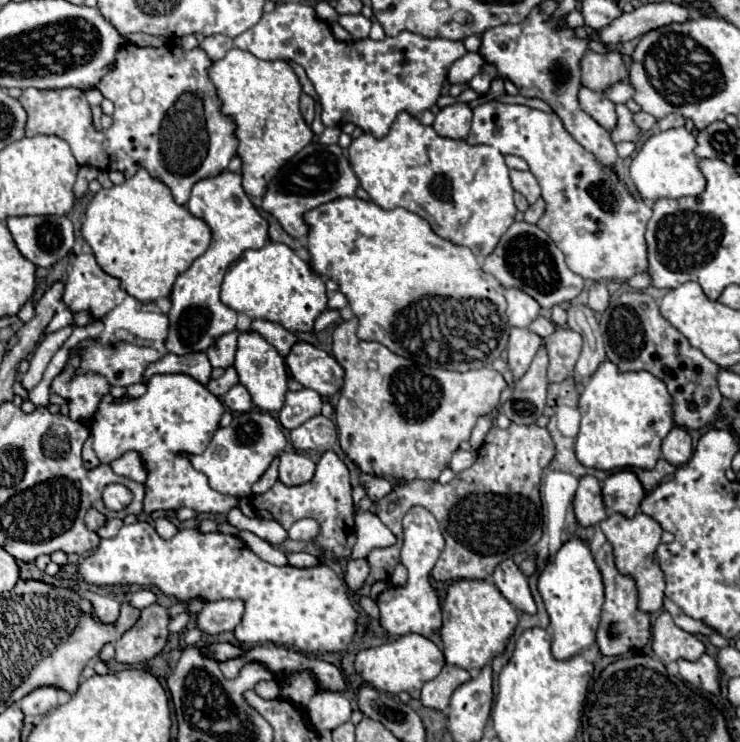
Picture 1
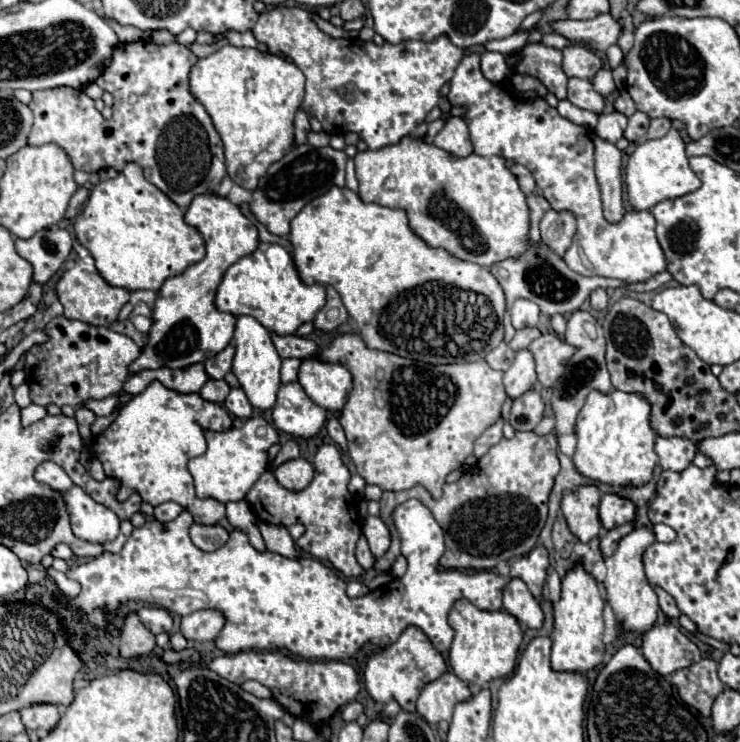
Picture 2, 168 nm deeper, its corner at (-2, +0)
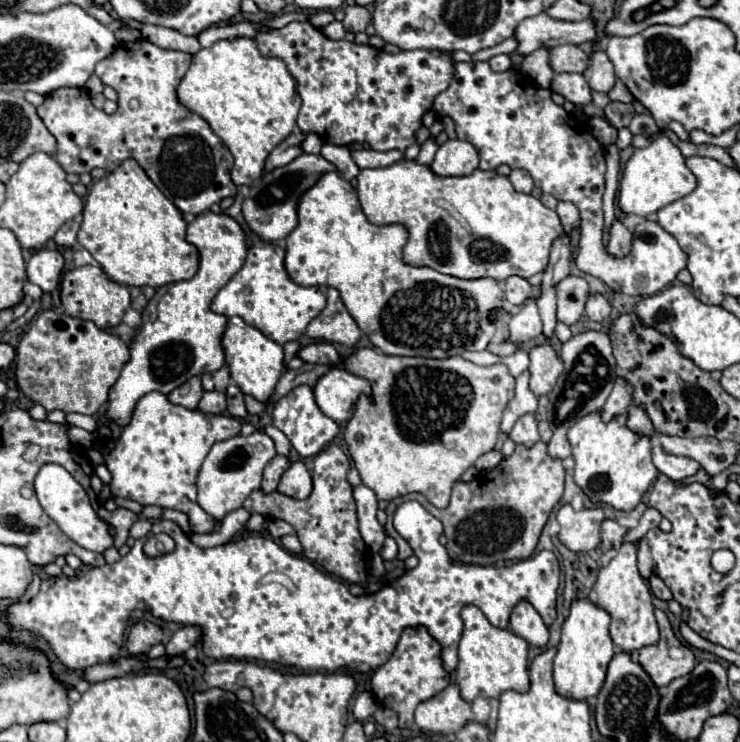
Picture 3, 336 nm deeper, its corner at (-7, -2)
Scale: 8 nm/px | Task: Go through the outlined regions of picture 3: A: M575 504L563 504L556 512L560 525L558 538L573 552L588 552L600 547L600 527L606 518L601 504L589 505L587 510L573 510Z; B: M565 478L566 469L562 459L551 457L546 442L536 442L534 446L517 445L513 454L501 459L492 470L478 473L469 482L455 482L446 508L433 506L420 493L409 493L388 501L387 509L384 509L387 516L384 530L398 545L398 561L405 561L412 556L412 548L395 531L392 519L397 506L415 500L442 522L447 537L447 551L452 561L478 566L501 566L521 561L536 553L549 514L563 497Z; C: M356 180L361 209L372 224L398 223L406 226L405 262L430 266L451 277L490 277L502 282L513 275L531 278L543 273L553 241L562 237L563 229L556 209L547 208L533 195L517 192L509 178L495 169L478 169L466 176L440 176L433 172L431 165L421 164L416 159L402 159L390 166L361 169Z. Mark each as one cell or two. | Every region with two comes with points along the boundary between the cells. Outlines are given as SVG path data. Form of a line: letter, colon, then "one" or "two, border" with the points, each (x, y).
A: one
B: one
C: one

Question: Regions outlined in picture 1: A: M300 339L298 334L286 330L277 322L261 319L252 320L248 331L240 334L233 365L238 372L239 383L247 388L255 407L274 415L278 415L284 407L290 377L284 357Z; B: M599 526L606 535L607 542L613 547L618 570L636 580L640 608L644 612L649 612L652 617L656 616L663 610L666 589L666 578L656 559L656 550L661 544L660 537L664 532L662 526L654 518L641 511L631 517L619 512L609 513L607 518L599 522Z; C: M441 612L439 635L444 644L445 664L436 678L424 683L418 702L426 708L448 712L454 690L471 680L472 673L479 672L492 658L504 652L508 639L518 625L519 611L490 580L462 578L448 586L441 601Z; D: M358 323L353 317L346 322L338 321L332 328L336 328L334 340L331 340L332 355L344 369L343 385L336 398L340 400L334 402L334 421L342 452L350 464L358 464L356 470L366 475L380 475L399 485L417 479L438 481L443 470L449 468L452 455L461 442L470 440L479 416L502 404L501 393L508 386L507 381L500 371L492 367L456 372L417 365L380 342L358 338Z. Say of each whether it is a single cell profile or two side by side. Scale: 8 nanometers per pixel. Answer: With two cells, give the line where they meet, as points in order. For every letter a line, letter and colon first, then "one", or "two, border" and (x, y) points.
A: two, border (247, 331), (259, 333), (283, 357)
B: one
C: two, border (445, 663), (458, 665), (472, 672)
D: one

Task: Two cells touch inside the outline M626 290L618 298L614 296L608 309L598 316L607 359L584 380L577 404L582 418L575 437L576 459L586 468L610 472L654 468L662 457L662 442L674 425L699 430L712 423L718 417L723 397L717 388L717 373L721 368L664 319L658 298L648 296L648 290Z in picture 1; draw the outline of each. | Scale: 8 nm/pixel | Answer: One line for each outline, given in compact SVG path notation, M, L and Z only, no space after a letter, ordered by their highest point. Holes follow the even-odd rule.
M626 290L618 298L614 296L608 309L598 316L607 359L620 371L646 370L664 381L672 396L675 425L699 430L712 423L718 417L723 397L717 388L717 373L721 368L664 319L658 298L648 296L648 290Z
M608 359L584 380L577 408L582 418L575 437L576 459L590 469L654 468L662 457L662 442L675 425L672 396L664 381L646 370L620 371Z

